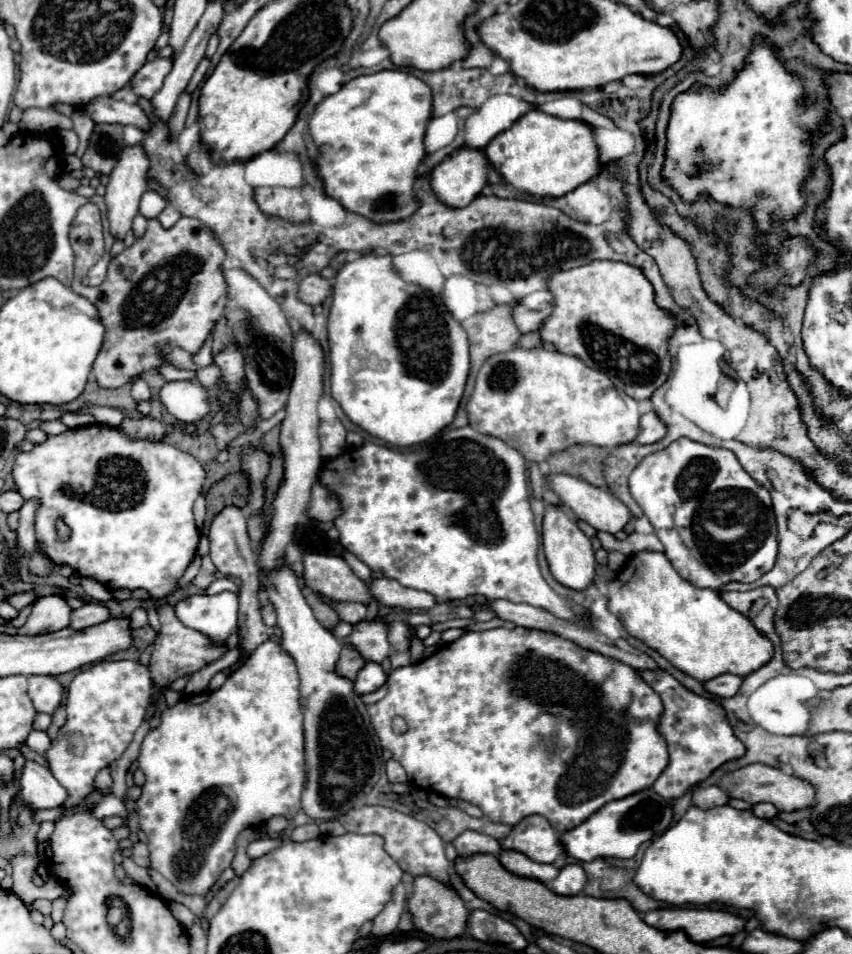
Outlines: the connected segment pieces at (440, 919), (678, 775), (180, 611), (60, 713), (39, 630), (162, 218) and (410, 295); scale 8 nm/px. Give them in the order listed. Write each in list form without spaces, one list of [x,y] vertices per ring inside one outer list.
[[[416,877],[412,883],[412,895],[406,901],[408,913],[412,917],[412,925],[416,931],[432,935],[432,937],[458,937],[464,935],[464,921],[468,921],[468,909],[464,907],[460,895],[442,885],[432,877]]]
[[[644,669],[638,675],[660,695],[664,711],[658,721],[658,733],[666,739],[668,745],[668,765],[652,785],[652,789],[664,799],[676,799],[686,793],[692,785],[704,781],[714,769],[722,763],[744,755],[744,745],[736,741],[732,727],[724,717],[724,709],[718,701],[700,697],[686,687],[682,687],[670,673],[662,669]]]
[[[224,591],[218,595],[192,595],[176,605],[176,617],[190,629],[200,631],[212,645],[226,645],[236,629],[238,595]]]
[[[58,705],[56,711],[52,713],[52,723],[50,723],[48,731],[46,731],[48,737],[56,737],[58,729],[60,729],[60,725],[64,725],[64,721],[66,721],[66,707],[64,705]]]
[[[60,593],[40,597],[34,603],[34,609],[28,621],[18,629],[18,633],[20,635],[46,635],[46,633],[60,631],[70,625],[70,613],[72,609],[66,605]]]
[[[168,205],[156,219],[160,221],[160,225],[162,225],[164,229],[170,229],[170,227],[180,219],[180,213],[176,213],[176,209],[172,209],[172,207]]]
[[[374,251],[364,253],[362,257],[344,263],[336,273],[336,283],[332,289],[332,303],[330,303],[330,313],[328,313],[328,357],[330,357],[330,365],[332,365],[330,367],[330,393],[340,403],[340,407],[344,409],[348,419],[352,423],[356,423],[358,427],[362,427],[364,431],[368,431],[370,435],[374,435],[390,445],[396,445],[396,447],[410,447],[410,445],[428,441],[430,437],[434,437],[436,433],[440,433],[444,427],[448,427],[452,423],[458,403],[462,399],[468,369],[470,369],[466,333],[464,333],[462,325],[448,313],[442,299],[416,283],[404,281],[392,265],[392,255],[376,255]]]

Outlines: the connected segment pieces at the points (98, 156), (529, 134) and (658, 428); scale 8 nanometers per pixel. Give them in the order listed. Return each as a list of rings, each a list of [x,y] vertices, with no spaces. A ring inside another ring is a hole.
[[[94,125],[94,133],[88,139],[88,149],[84,151],[84,155],[80,157],[84,167],[94,169],[96,173],[104,173],[108,175],[120,153],[124,149],[122,143],[122,127],[120,125]]]
[[[530,109],[518,121],[514,121],[514,125],[510,129],[496,135],[484,147],[484,155],[490,161],[490,165],[498,171],[498,175],[502,177],[504,183],[516,187],[522,193],[530,193],[530,195],[538,195],[538,197],[562,197],[602,171],[602,167],[598,163],[598,147],[594,143],[592,127],[586,125],[584,121],[566,121],[560,117],[546,115],[540,109]]]
[[[646,411],[646,413],[640,417],[640,431],[638,431],[634,443],[648,445],[648,443],[660,441],[660,437],[664,437],[664,423],[656,417],[656,413]]]

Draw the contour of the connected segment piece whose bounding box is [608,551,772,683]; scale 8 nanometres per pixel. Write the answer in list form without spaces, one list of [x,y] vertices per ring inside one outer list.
[[[640,551],[628,557],[618,575],[608,581],[608,609],[616,617],[620,617],[624,629],[632,637],[644,641],[650,649],[658,651],[676,669],[702,683],[722,673],[746,677],[748,673],[760,669],[760,665],[764,665],[768,657],[772,657],[772,643],[766,637],[760,637],[756,629],[752,629],[748,617],[728,607],[718,595],[718,591],[700,589],[684,581],[676,573],[672,563],[666,559],[666,555],[658,551]]]

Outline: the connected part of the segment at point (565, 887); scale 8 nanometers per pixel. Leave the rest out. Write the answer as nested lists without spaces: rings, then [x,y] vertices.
[[[574,863],[560,869],[558,877],[548,883],[548,887],[558,895],[578,895],[586,885],[586,873],[584,869]]]

